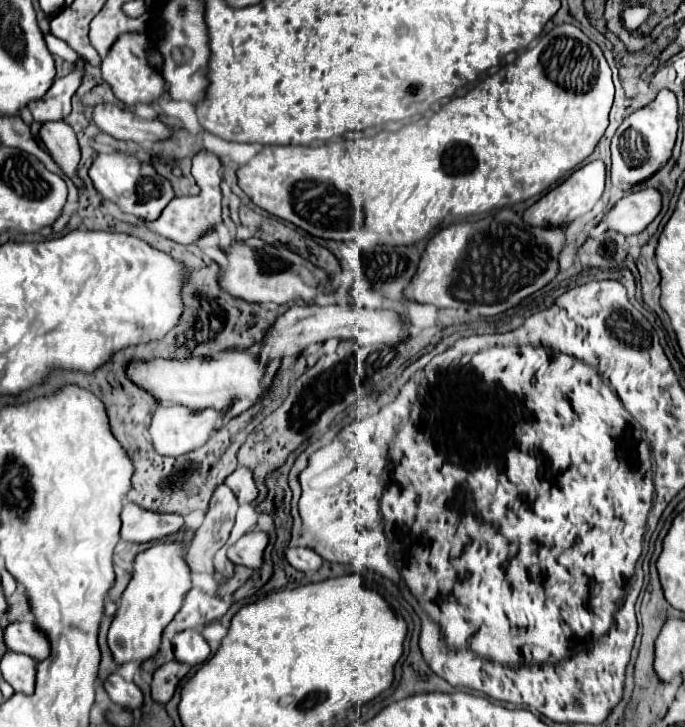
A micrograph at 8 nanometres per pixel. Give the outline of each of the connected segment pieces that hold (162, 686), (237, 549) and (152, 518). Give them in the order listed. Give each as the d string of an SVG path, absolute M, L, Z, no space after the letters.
M172 660L164 666L160 666L156 672L154 672L154 680L152 680L152 698L160 704L166 704L174 692L176 692L176 686L180 684L180 680L188 674L190 666L178 662L178 660Z
M254 530L250 534L244 534L238 542L234 542L228 548L228 558L234 564L242 564L242 566L258 570L262 566L266 544L268 544L268 534Z
M126 500L122 506L122 540L128 542L152 542L176 534L184 528L184 518L178 514L158 514L140 508L138 504Z

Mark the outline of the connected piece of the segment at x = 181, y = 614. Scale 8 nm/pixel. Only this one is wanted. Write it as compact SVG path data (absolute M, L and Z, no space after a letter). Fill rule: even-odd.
M192 588L184 598L184 606L178 610L174 620L168 624L168 630L176 634L186 628L200 628L202 624L210 620L222 618L228 608L230 604L226 606L220 598L204 594L198 588Z

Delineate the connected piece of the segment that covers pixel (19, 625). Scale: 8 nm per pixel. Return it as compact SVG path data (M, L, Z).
M12 622L2 630L4 644L12 652L22 652L32 656L34 660L46 658L50 646L46 642L46 636L42 632L36 632L36 626L32 622Z

